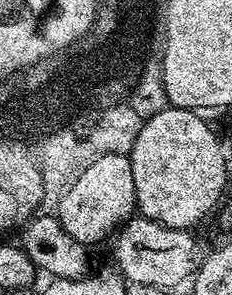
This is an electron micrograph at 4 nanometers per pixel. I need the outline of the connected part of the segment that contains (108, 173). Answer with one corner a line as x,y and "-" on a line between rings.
107,153
97,157
71,182
69,190
61,198
57,215
61,226
65,226
65,234
73,234
77,242
94,246
107,235
108,239
127,219
128,223
135,211
131,157
121,153

